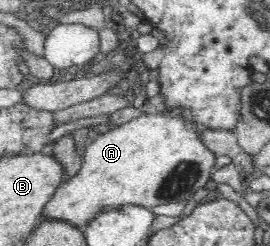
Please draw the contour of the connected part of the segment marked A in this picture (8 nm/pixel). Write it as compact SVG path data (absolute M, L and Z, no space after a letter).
M166 103L163 111L146 109L129 121L116 125L115 129L98 130L93 141L85 147L79 171L70 179L62 181L55 189L52 199L44 205L44 213L60 215L82 228L83 221L93 213L117 203L142 203L149 207L170 201L190 200L210 188L209 173L213 169L216 154L202 138L203 127L194 121L194 109L187 103Z

